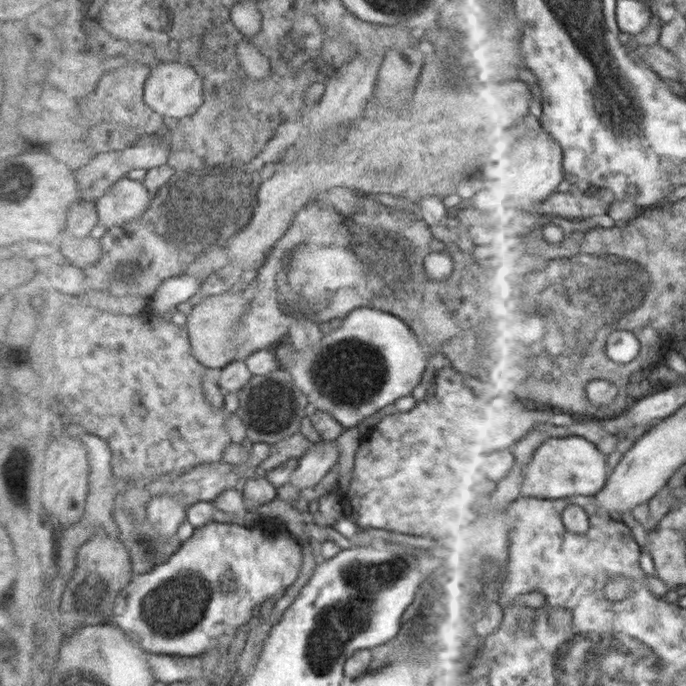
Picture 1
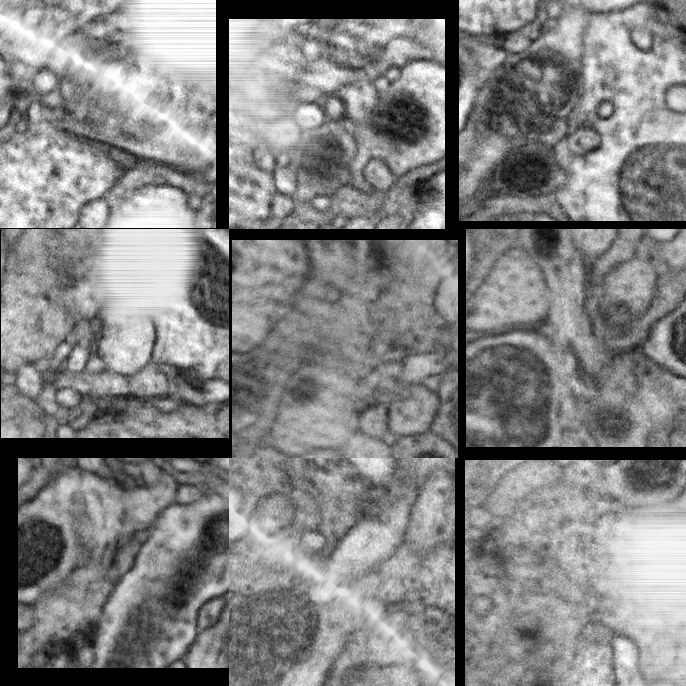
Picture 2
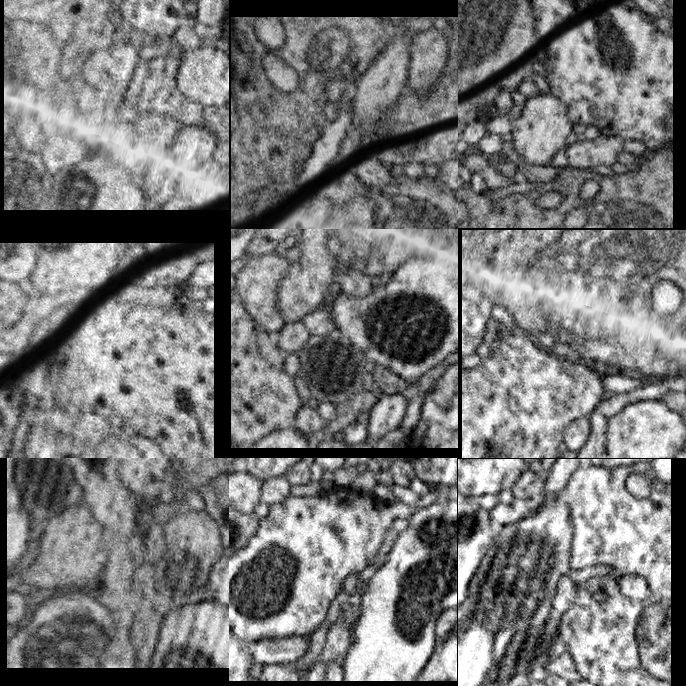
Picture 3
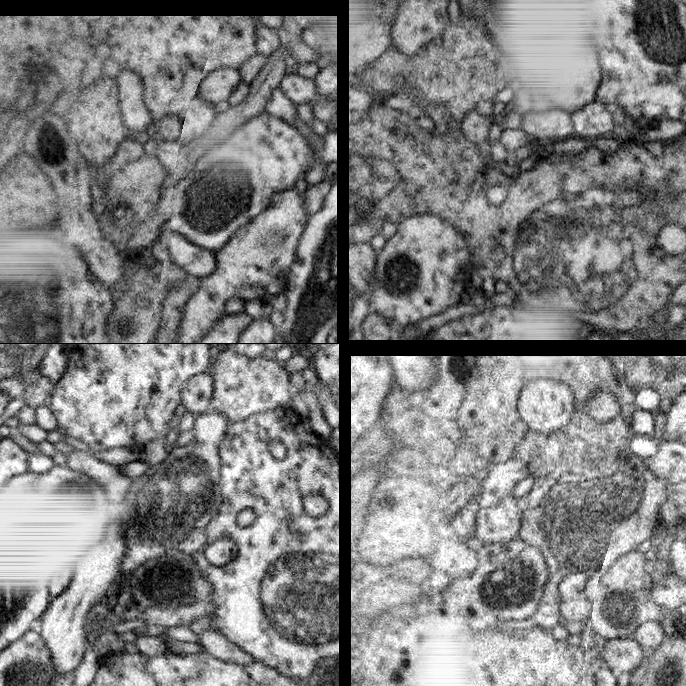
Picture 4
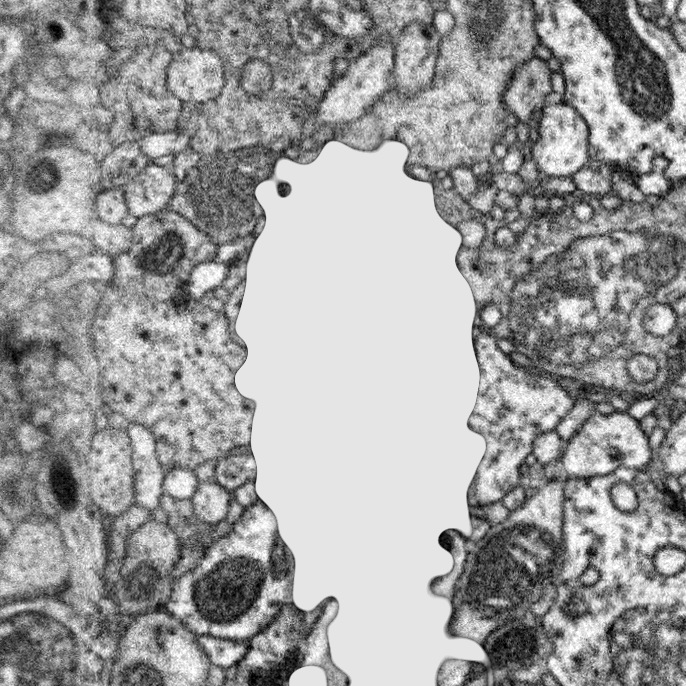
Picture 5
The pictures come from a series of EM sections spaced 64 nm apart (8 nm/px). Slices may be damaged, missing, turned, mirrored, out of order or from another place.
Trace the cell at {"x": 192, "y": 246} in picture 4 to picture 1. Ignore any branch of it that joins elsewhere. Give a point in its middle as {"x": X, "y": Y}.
{"x": 171, "y": 669}

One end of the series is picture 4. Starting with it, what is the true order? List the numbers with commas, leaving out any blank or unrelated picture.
4, 2, 5, 1, 3

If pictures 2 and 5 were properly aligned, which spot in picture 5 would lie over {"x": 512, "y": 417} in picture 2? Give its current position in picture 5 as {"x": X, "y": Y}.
{"x": 38, "y": 684}

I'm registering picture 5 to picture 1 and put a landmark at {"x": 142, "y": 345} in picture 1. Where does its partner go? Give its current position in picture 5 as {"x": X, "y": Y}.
{"x": 180, "y": 330}

